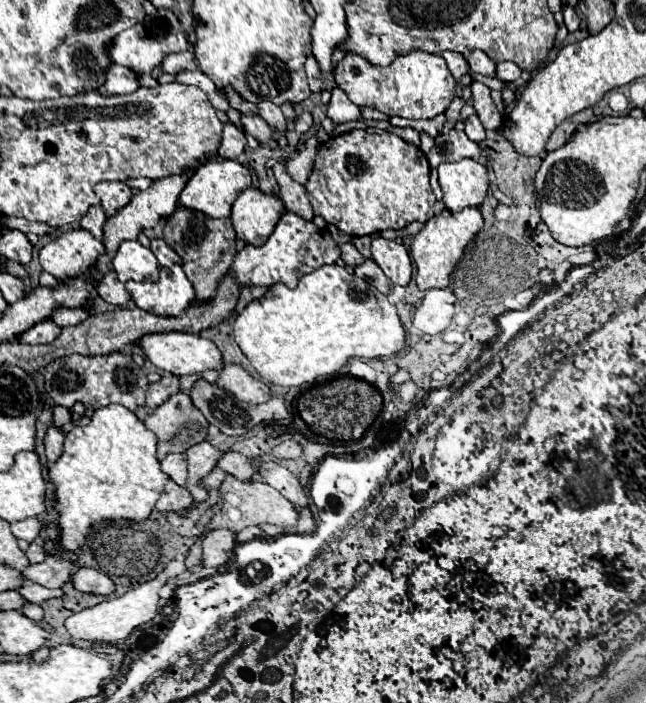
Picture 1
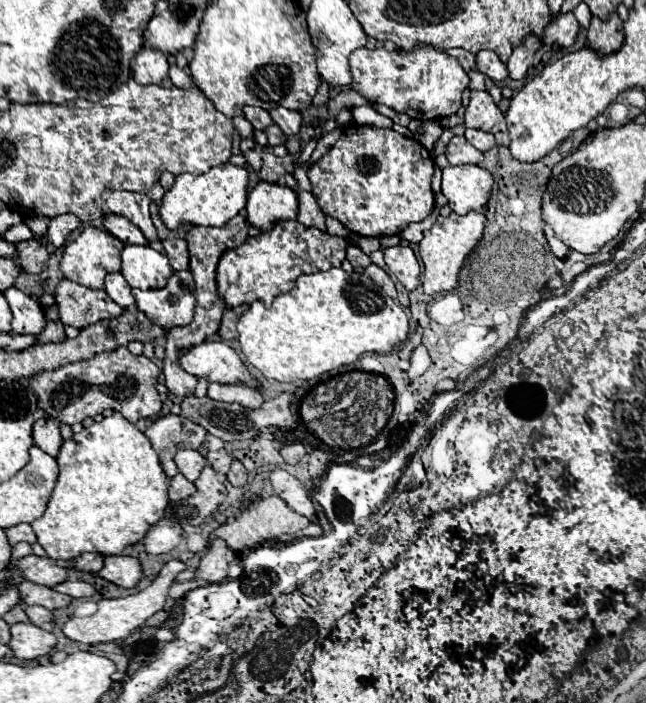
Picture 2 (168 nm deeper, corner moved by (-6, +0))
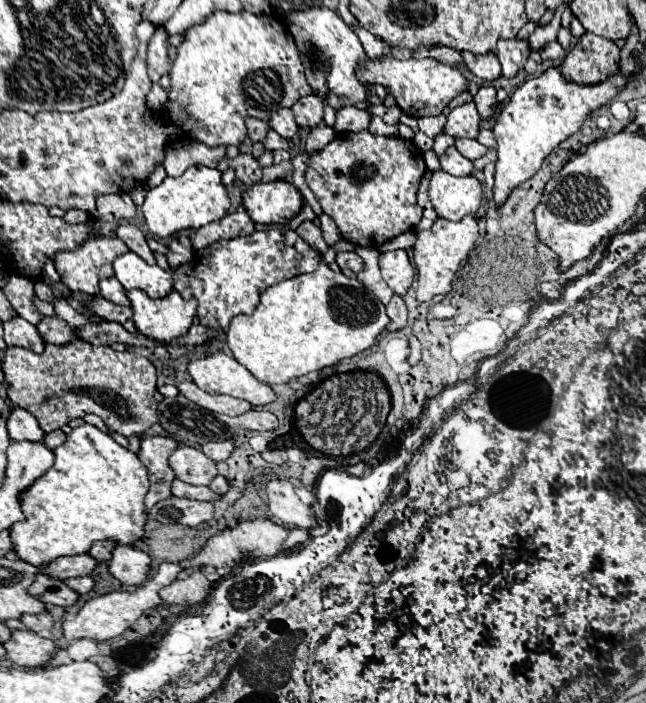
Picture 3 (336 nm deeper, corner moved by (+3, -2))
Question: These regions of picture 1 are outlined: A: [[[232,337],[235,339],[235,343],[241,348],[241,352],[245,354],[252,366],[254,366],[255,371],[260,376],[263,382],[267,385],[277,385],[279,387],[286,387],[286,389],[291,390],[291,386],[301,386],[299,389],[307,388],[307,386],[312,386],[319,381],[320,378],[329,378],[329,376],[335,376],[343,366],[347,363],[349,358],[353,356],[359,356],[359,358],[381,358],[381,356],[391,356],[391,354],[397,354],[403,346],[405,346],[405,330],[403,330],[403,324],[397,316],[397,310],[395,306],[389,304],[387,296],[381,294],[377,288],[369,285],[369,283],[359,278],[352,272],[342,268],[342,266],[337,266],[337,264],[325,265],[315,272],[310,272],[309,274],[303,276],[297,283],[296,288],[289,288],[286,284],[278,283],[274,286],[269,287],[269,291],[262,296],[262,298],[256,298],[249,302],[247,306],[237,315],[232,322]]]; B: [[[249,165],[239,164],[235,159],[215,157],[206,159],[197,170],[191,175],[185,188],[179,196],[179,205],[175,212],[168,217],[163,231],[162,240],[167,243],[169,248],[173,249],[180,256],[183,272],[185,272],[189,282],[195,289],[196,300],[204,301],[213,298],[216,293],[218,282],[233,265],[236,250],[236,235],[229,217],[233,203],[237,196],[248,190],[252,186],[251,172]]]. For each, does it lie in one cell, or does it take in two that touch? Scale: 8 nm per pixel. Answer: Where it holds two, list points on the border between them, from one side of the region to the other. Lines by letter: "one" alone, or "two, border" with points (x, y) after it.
A: one
B: two, border (179, 205), (197, 209), (210, 217), (228, 217)

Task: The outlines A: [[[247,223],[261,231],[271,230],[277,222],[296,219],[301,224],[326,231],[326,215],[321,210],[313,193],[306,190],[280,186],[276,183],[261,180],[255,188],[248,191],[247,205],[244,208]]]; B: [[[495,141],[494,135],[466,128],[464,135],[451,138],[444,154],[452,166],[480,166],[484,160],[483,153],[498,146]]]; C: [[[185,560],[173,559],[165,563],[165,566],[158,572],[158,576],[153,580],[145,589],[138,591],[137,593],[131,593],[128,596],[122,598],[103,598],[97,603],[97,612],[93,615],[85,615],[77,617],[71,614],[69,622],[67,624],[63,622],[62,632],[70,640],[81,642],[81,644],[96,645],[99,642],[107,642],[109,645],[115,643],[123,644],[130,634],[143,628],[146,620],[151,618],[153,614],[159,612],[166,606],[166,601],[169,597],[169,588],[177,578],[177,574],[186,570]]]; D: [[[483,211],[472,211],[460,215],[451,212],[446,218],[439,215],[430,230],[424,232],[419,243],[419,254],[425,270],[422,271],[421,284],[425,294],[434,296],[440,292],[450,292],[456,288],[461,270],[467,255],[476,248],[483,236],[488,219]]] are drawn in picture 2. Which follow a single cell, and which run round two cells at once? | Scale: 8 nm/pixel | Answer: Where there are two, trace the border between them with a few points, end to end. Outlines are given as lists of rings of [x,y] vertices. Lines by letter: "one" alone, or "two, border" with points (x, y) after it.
A: two, border (297, 189), (297, 204), (296, 218)
B: two, border (464, 135), (474, 147), (483, 152)
C: one
D: one

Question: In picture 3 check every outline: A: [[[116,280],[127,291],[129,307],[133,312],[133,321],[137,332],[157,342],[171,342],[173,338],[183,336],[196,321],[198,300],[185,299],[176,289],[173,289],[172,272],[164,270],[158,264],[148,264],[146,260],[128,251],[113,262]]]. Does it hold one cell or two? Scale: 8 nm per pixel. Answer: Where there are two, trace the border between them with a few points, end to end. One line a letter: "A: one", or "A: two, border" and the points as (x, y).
A: two, border (172, 288), (166, 295), (157, 298), (152, 298), (137, 288), (127, 291)

